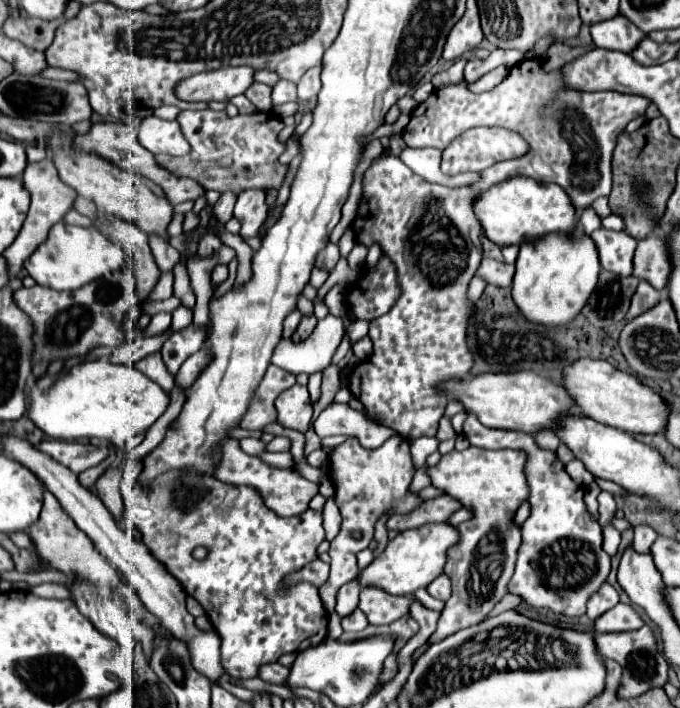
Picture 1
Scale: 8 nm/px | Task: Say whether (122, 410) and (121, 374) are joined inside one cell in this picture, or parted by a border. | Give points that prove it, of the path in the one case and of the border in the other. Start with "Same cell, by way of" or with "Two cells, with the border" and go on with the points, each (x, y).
Same cell, by way of (120, 392)

